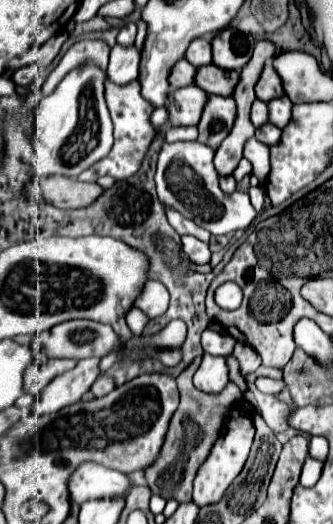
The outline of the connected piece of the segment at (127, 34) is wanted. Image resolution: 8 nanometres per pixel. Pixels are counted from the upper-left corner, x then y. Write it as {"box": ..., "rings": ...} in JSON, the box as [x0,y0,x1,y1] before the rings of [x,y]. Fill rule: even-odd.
{"box":[117,21,137,45],"rings":[[[129,21],[129,23],[125,23],[125,25],[121,27],[121,31],[119,31],[119,35],[117,35],[117,43],[119,43],[119,45],[133,45],[135,35],[137,35],[137,25],[135,25],[133,21]]]}

